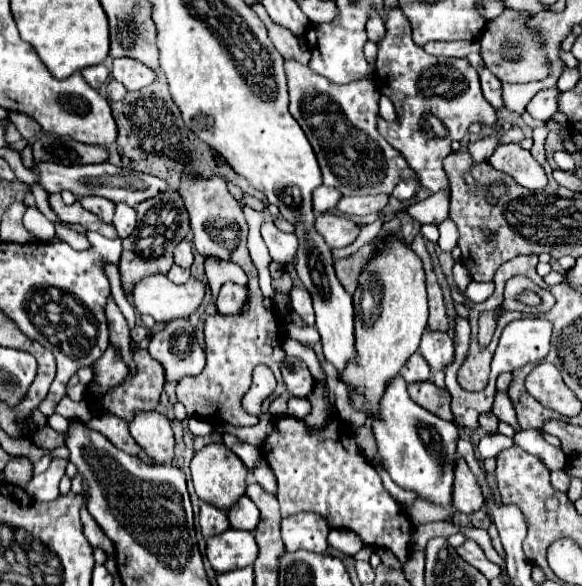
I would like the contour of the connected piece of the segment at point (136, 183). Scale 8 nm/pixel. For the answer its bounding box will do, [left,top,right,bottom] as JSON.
[34,162,168,208]

